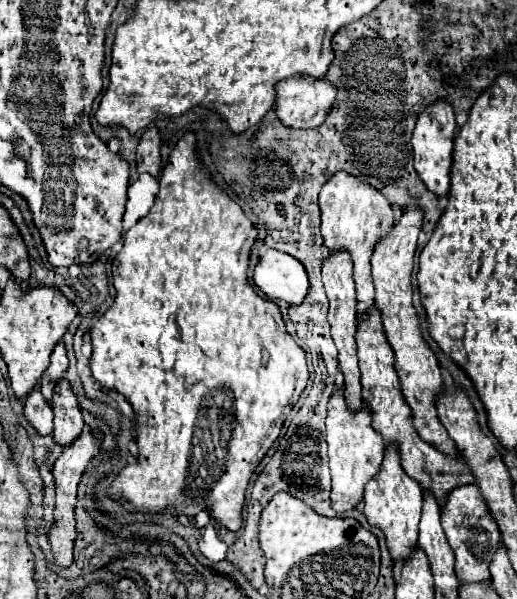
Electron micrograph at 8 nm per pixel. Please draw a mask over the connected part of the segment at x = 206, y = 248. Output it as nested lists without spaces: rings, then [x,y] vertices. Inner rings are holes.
[[[186,133],[176,143],[176,147],[170,151],[166,165],[162,167],[162,173],[158,179],[160,191],[158,191],[158,197],[156,197],[150,213],[124,233],[124,247],[112,263],[112,277],[114,277],[114,287],[116,287],[114,303],[108,307],[108,311],[96,321],[96,325],[90,331],[92,345],[94,345],[94,351],[90,357],[90,369],[92,369],[92,377],[104,389],[116,387],[116,391],[122,393],[130,401],[130,405],[138,417],[136,419],[136,443],[138,443],[138,453],[140,453],[138,467],[126,465],[116,477],[116,483],[122,487],[122,497],[134,505],[134,507],[130,507],[130,511],[158,513],[166,507],[174,507],[178,515],[196,517],[200,511],[206,509],[212,513],[212,517],[222,527],[228,527],[230,531],[238,531],[244,523],[242,505],[244,505],[248,481],[254,475],[260,461],[264,459],[266,451],[272,447],[272,443],[280,435],[280,429],[284,423],[282,419],[294,407],[300,393],[304,391],[304,387],[308,383],[308,367],[306,367],[306,351],[302,347],[298,347],[298,343],[286,331],[278,305],[274,301],[262,299],[248,283],[250,251],[258,239],[258,227],[246,217],[244,209],[234,199],[230,199],[230,195],[220,185],[216,185],[212,181],[208,169],[202,165],[196,151],[198,151],[196,135]],[[218,455],[222,455],[222,463],[218,463],[218,475],[214,475],[214,459],[218,459]]]

